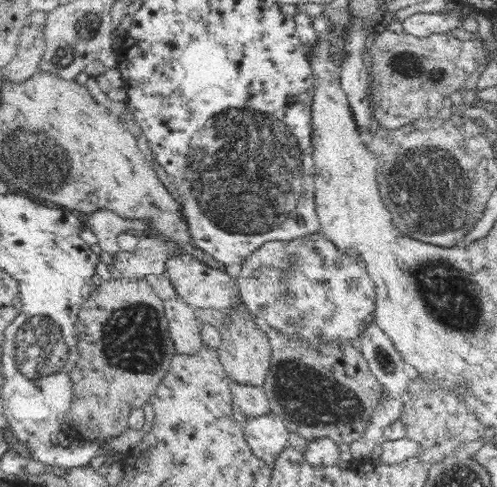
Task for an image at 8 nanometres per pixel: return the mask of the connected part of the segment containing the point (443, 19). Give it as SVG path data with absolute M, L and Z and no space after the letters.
M439 12L427 14L415 14L402 22L404 32L418 38L428 37L438 33L448 33L448 30L460 27L464 17L458 17L456 13L451 15Z

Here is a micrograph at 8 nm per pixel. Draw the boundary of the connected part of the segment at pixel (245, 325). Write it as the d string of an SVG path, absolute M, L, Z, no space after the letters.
M236 308L228 313L232 314L228 324L219 328L222 342L218 353L223 370L232 382L263 388L271 368L271 345L262 330L263 325L243 308Z

